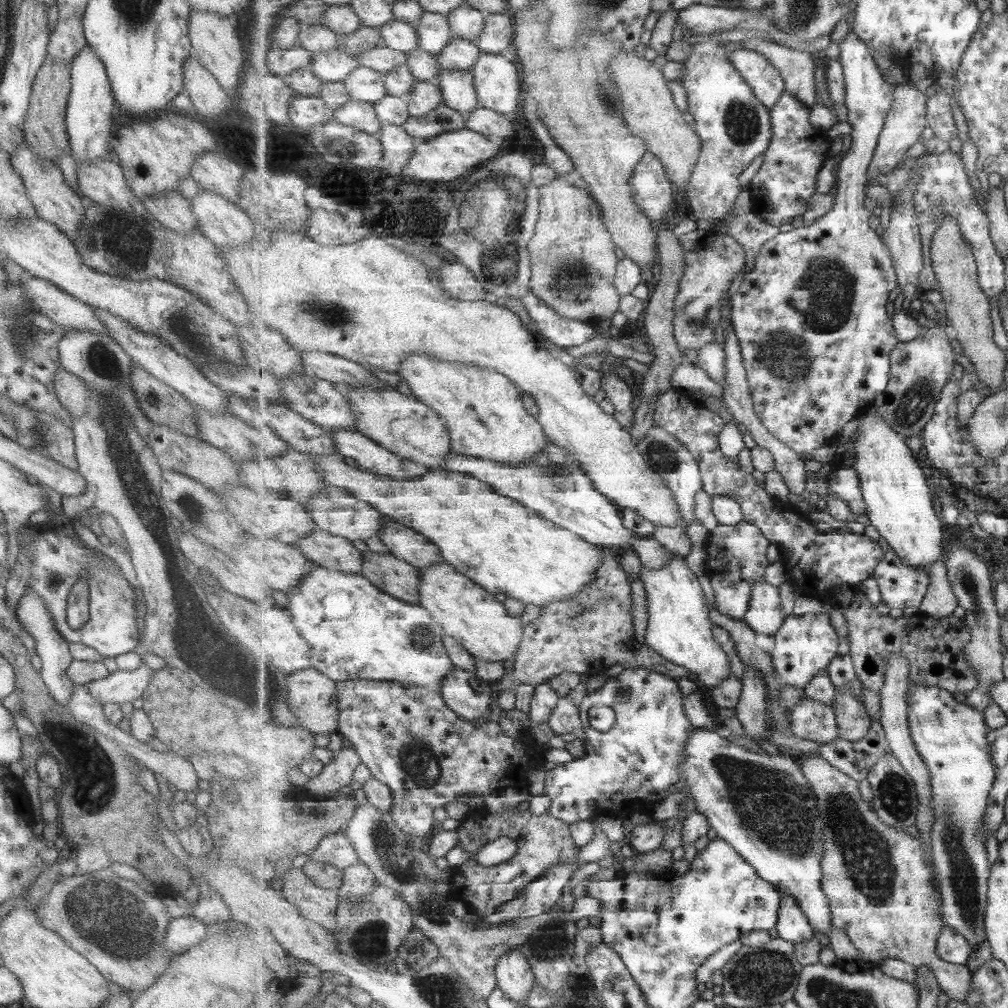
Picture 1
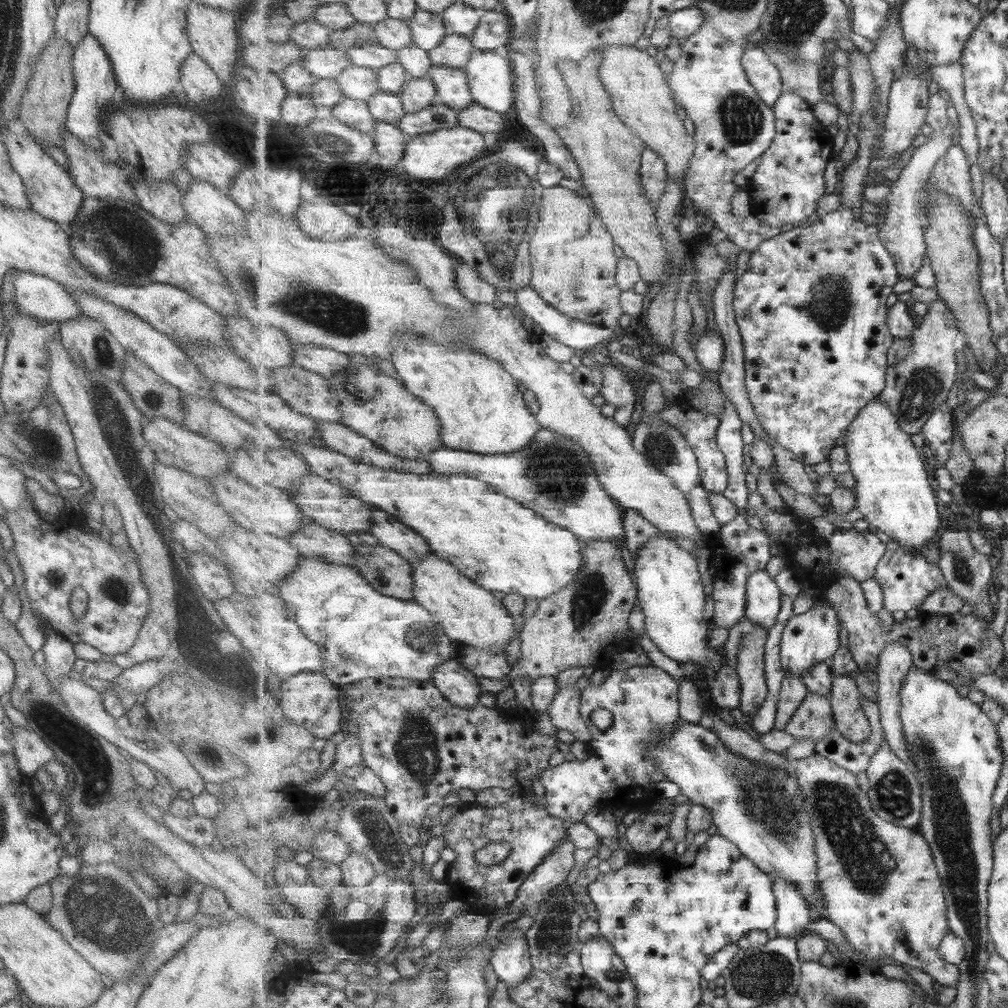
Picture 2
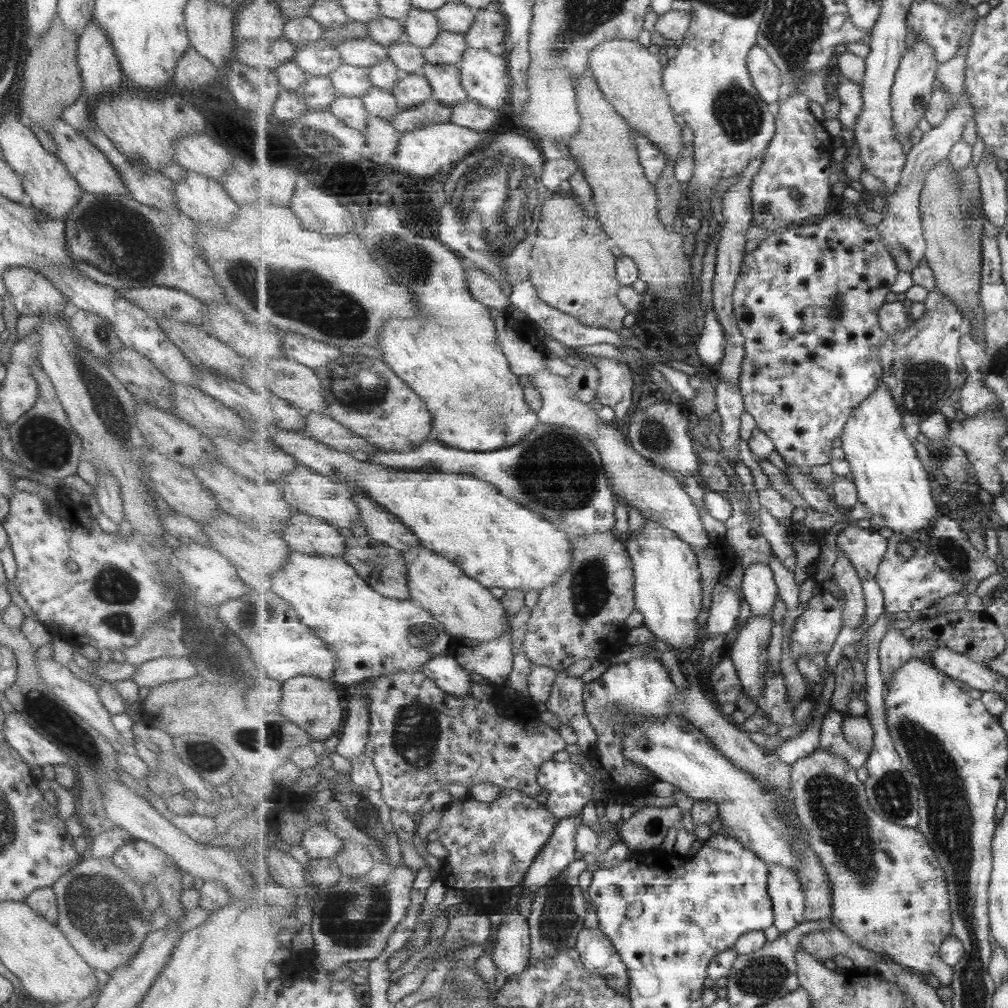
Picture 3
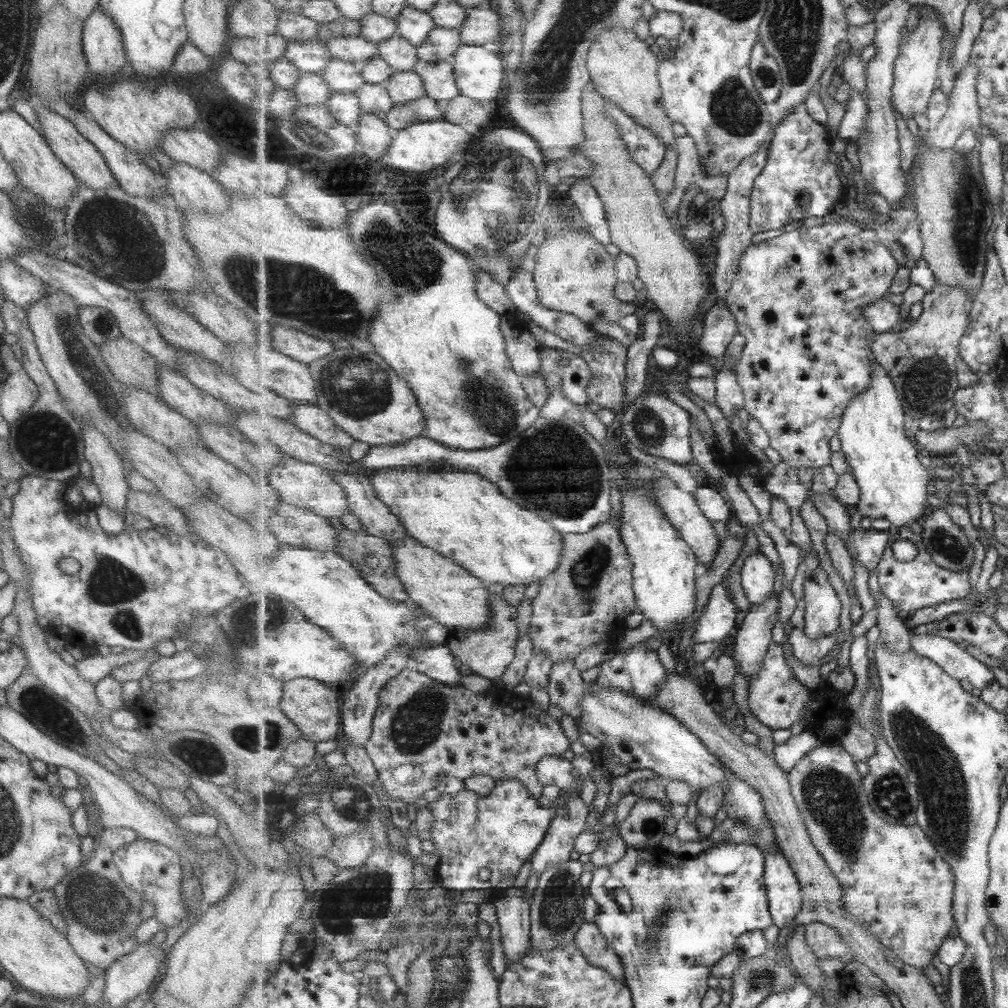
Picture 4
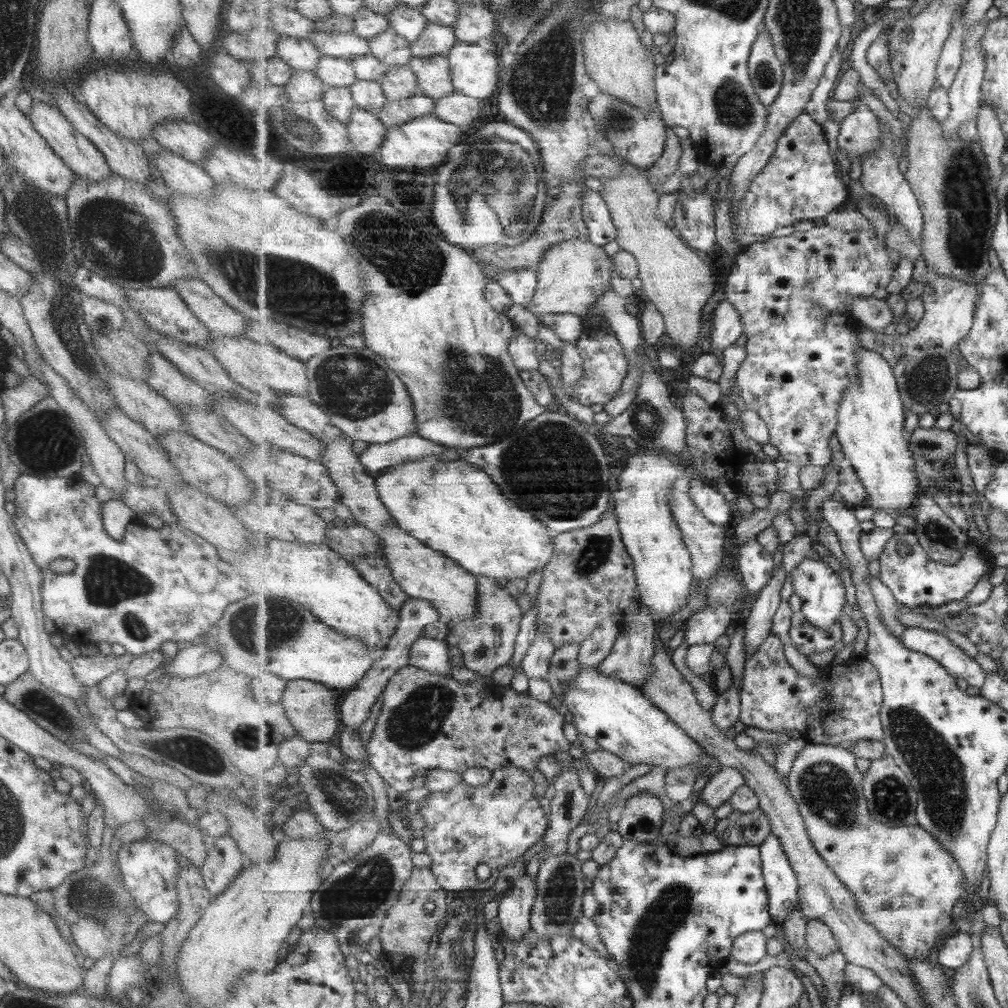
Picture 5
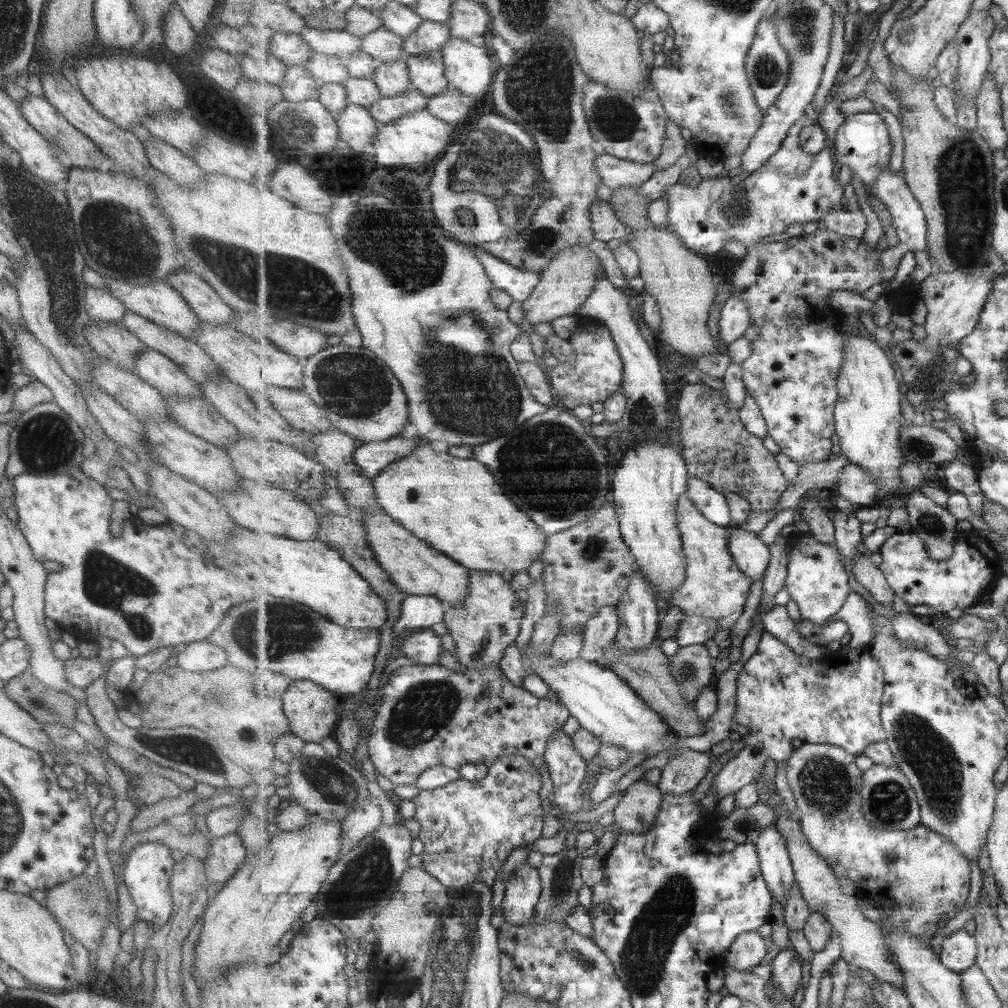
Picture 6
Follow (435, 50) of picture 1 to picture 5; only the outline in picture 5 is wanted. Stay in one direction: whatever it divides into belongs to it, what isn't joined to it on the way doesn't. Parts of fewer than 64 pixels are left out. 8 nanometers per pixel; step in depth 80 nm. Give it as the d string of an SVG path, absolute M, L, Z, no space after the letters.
M397 2L397 9L391 15L387 15L387 20L391 24L391 30L394 29L411 44L415 44L421 39L421 35L430 24L419 9L401 2Z

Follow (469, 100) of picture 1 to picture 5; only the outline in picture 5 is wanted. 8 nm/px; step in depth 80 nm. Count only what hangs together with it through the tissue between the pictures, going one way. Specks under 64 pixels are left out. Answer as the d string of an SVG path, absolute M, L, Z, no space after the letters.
M447 56L414 57L409 66L419 79L421 94L438 100L451 96L456 91Z

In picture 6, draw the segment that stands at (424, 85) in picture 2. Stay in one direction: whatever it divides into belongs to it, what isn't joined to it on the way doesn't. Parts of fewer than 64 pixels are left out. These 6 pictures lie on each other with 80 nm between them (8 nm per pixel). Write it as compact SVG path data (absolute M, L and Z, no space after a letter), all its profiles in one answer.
M406 59L395 63L385 63L375 71L373 77L383 97L399 96L412 88Z

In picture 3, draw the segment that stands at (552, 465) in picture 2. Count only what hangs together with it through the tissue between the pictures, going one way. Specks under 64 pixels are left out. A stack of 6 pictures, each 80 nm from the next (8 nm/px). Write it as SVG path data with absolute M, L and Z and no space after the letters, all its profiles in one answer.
M540 422L531 434L528 434L519 444L509 448L501 448L491 452L469 452L444 445L435 438L429 438L411 452L393 452L382 450L369 458L379 465L387 465L399 470L418 470L428 466L437 468L437 473L463 473L472 475L481 481L501 488L505 497L524 505L532 512L540 513L545 520L550 520L561 529L574 537L589 537L599 533L615 532L615 497L616 493L609 485L609 474L605 471L601 453L588 436L568 426L543 424Z

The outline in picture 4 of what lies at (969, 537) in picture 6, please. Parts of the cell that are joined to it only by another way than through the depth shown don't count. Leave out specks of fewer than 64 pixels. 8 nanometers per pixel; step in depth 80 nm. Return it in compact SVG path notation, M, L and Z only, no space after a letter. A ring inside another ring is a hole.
M891 526L889 528L892 540L889 542L887 551L883 556L883 560L878 566L878 575L882 594L884 594L891 602L893 607L897 609L897 613L901 615L911 615L916 610L923 610L930 606L941 604L941 602L949 602L949 600L959 600L965 598L973 588L969 584L968 570L961 572L953 572L948 568L943 568L933 560L929 554L922 536L917 536L911 532L911 528L897 528ZM897 541L910 541L918 548L919 554L912 561L899 561L893 556L893 544Z

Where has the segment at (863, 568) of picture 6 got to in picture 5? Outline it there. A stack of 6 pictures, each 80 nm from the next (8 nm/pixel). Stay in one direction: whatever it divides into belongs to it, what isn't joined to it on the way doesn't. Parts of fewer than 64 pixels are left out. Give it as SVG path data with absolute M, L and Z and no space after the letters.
M879 576L876 579L870 577L870 585L876 595L878 609L881 612L881 617L885 620L885 625L888 626L889 632L892 632L893 636L902 641L906 626L903 626L897 620L900 605L895 598L894 592L883 584Z

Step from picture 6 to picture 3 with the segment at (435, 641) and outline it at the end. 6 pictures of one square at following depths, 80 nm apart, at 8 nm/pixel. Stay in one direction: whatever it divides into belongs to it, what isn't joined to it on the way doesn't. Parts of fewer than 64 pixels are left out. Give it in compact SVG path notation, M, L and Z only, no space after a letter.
M451 650L442 652L439 656L430 660L422 671L436 681L445 692L450 692L459 697L471 694L473 680L469 676L469 671L461 666Z

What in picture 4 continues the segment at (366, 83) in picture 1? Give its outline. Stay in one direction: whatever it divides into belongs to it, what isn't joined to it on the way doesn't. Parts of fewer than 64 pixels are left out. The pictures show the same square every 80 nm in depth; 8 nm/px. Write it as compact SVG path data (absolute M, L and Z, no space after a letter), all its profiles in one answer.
M333 58L322 75L334 91L357 93L367 83L365 77L361 76L361 72L360 65Z

